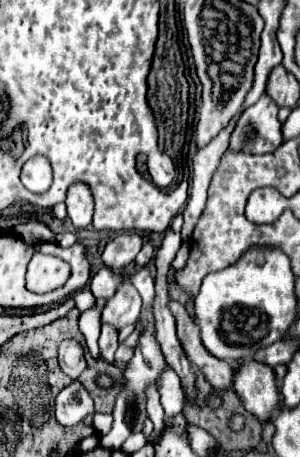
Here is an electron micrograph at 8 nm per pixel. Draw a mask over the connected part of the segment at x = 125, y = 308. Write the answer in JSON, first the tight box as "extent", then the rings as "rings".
{"extent":[102,281,142,329],"rings":[[[130,281],[122,283],[112,299],[106,301],[102,309],[102,323],[110,323],[116,329],[122,329],[124,325],[134,325],[140,313],[142,299],[138,291],[130,285]]]}

